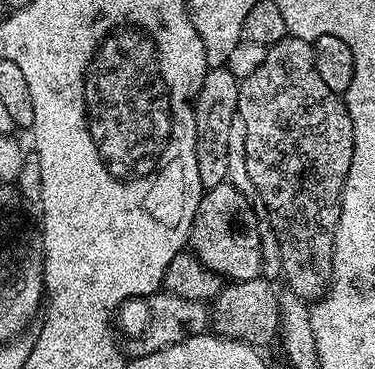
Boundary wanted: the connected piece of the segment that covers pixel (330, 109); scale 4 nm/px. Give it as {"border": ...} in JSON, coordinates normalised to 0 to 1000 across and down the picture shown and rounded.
{"border":[[[755,100],[741,117],[712,133],[707,160],[685,192],[637,222],[637,293],[632,328],[648,366],[648,439],[653,463],[664,463],[664,485],[675,485],[677,531],[691,534],[696,553],[712,564],[712,588],[723,596],[723,621],[733,629],[733,664],[744,672],[744,718],[755,726],[755,751],[765,759],[763,780],[811,810],[848,810],[872,789],[883,767],[883,705],[888,702],[888,648],[904,591],[904,542],[915,526],[915,491],[925,482],[931,442],[941,415],[941,333],[931,322],[925,276],[907,255],[877,247],[856,203],[845,203],[835,122],[819,100]]]}

